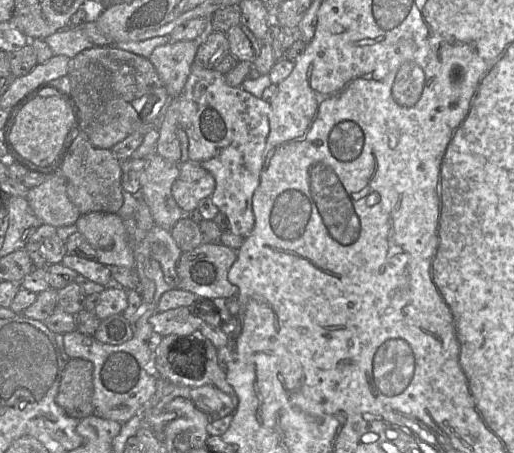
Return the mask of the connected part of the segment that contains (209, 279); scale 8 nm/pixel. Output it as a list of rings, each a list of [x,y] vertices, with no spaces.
[[[204,242],[191,251],[182,252],[177,263],[178,288],[194,293],[198,298],[228,298],[238,295],[237,286],[228,280],[228,272],[236,261],[238,252],[221,244]]]

